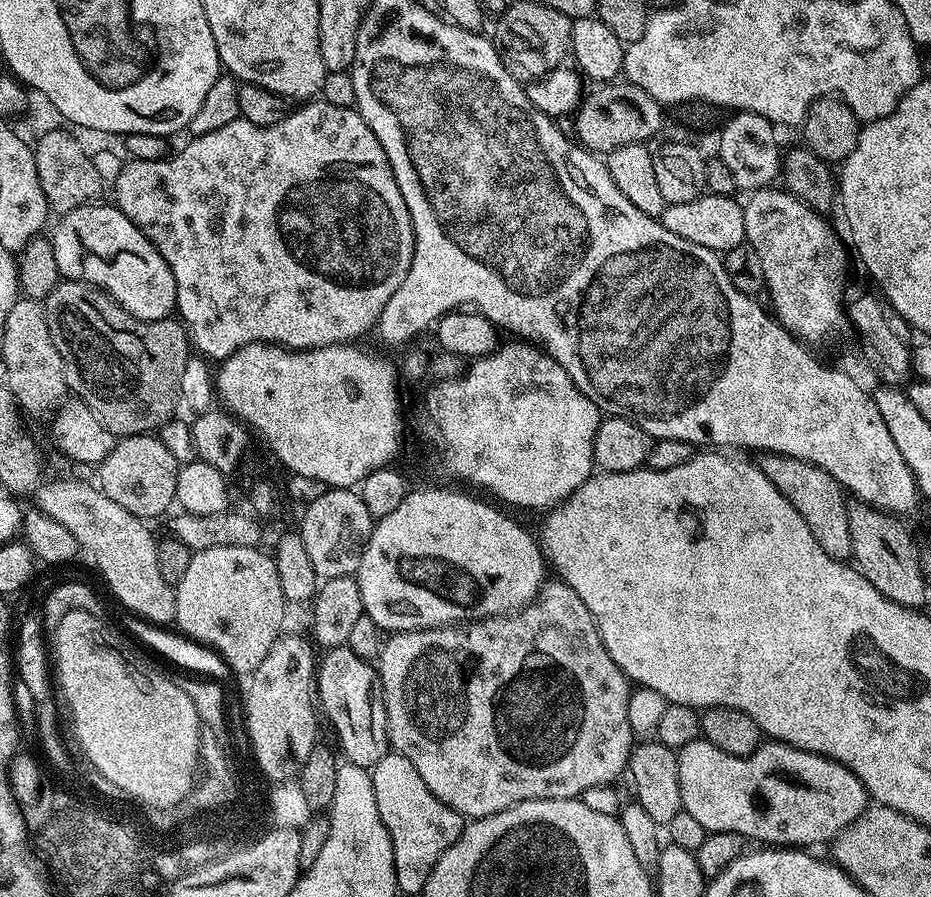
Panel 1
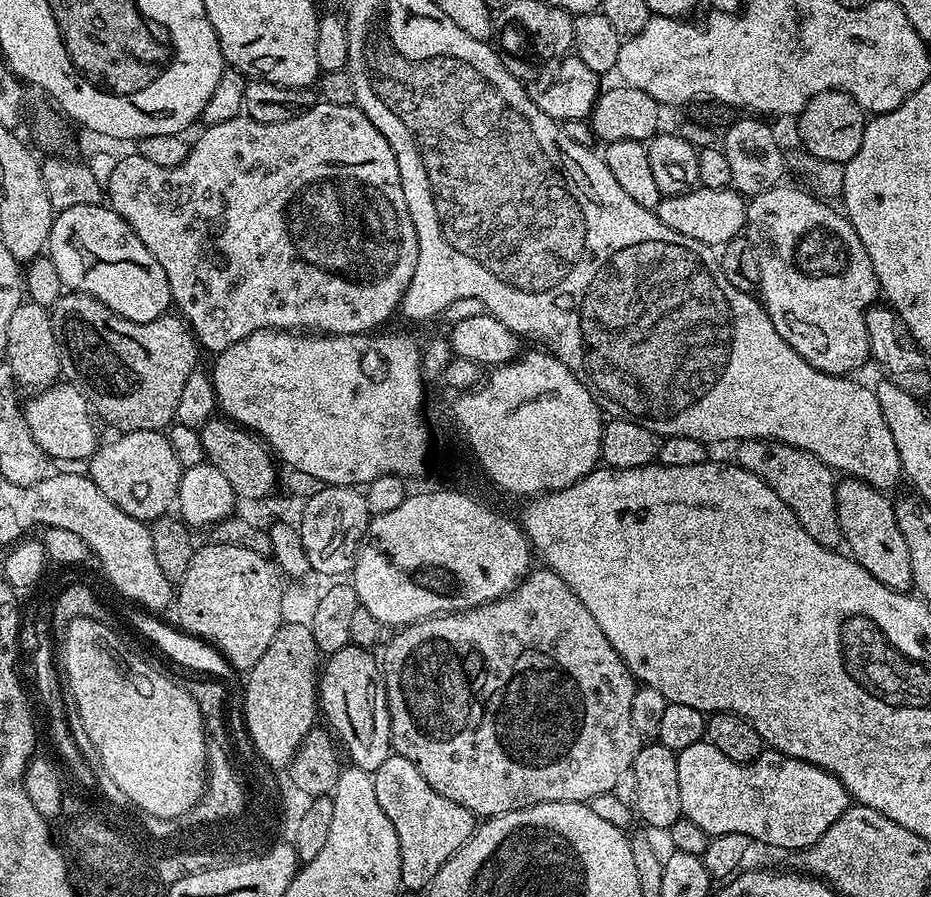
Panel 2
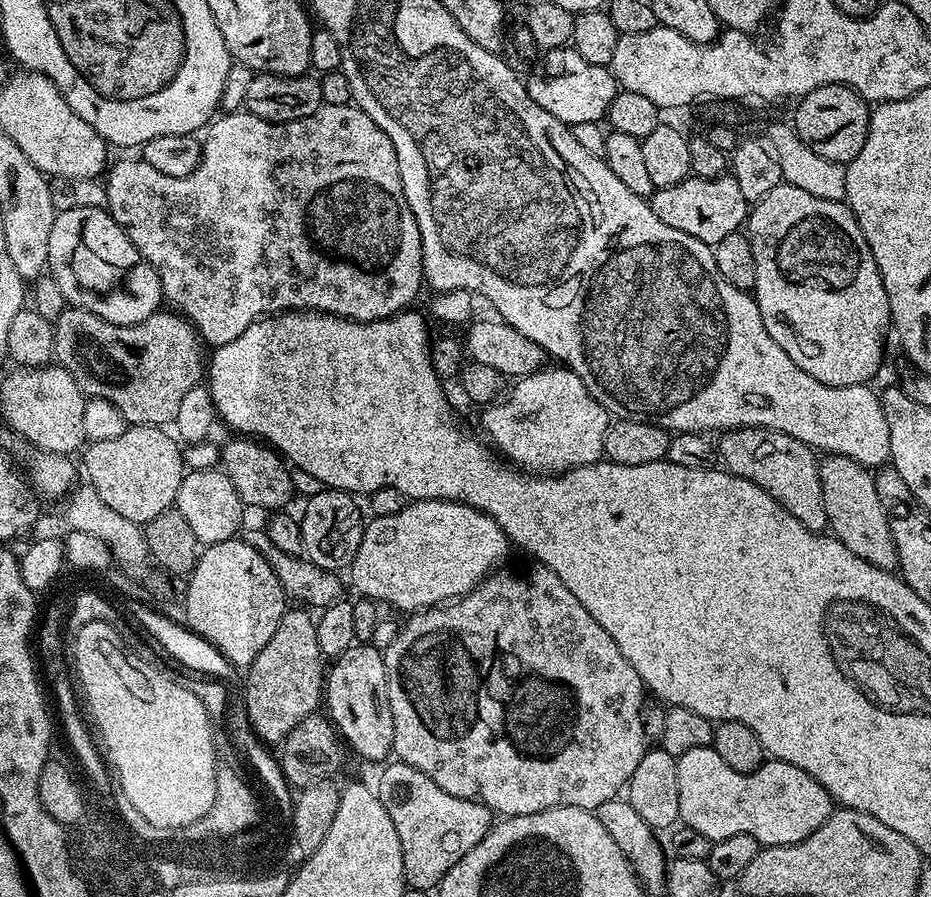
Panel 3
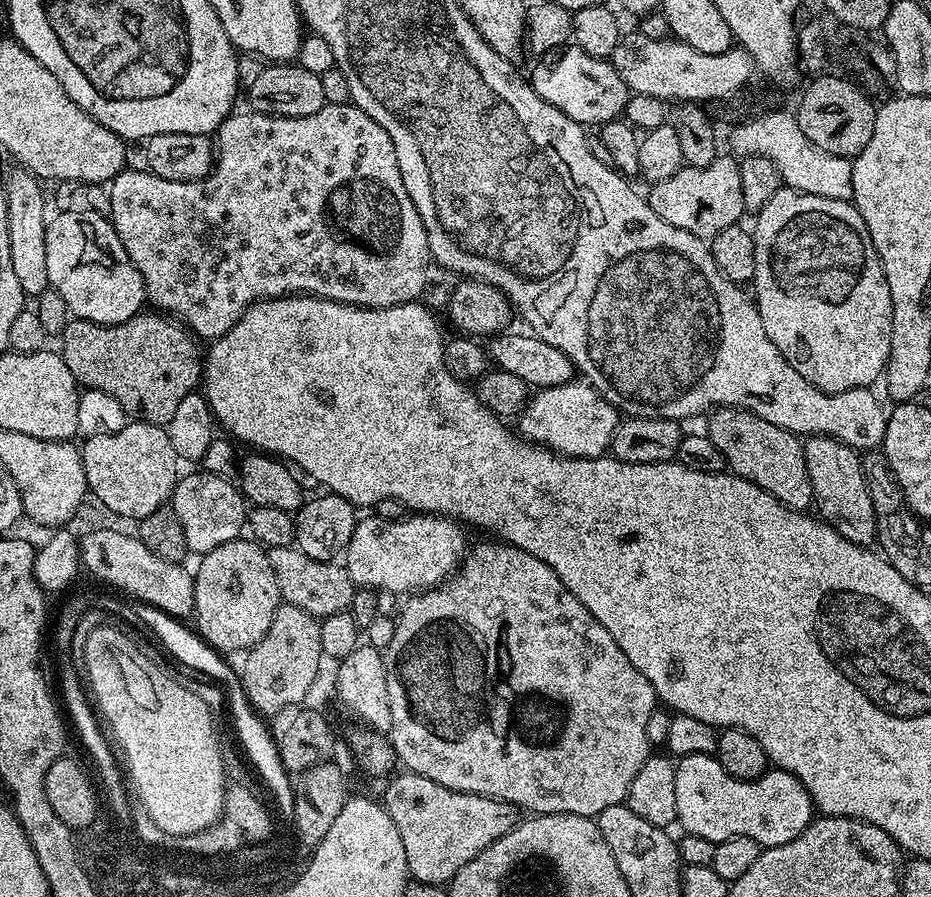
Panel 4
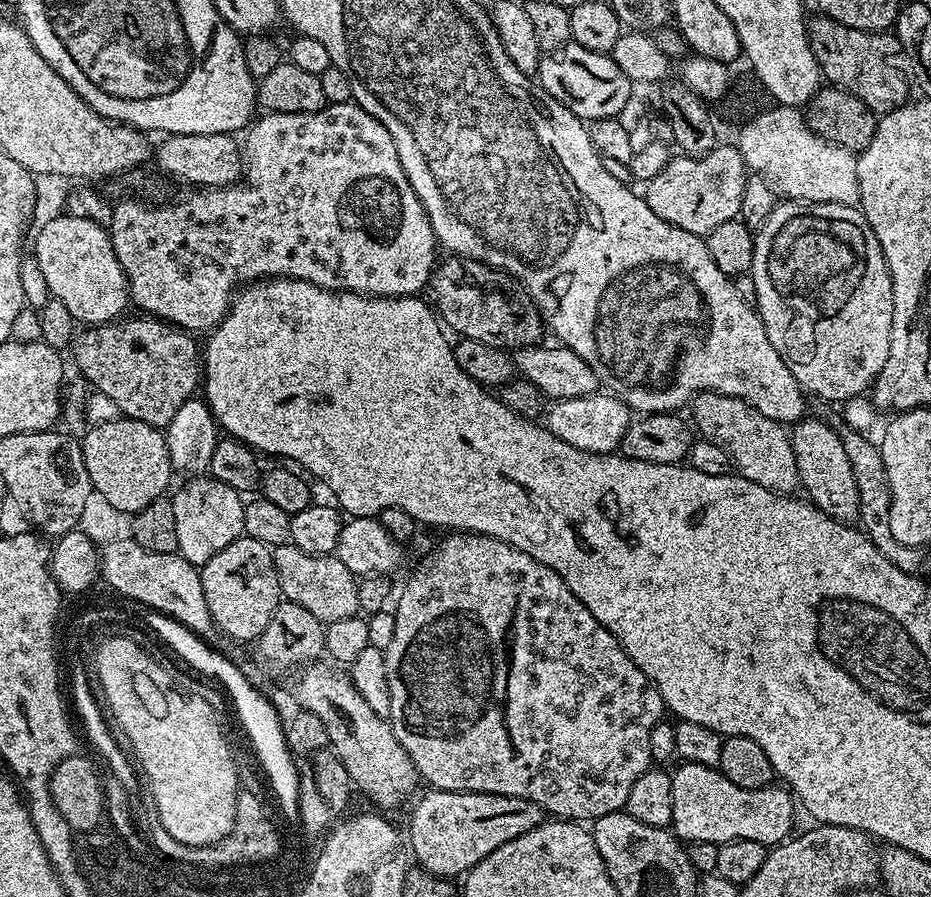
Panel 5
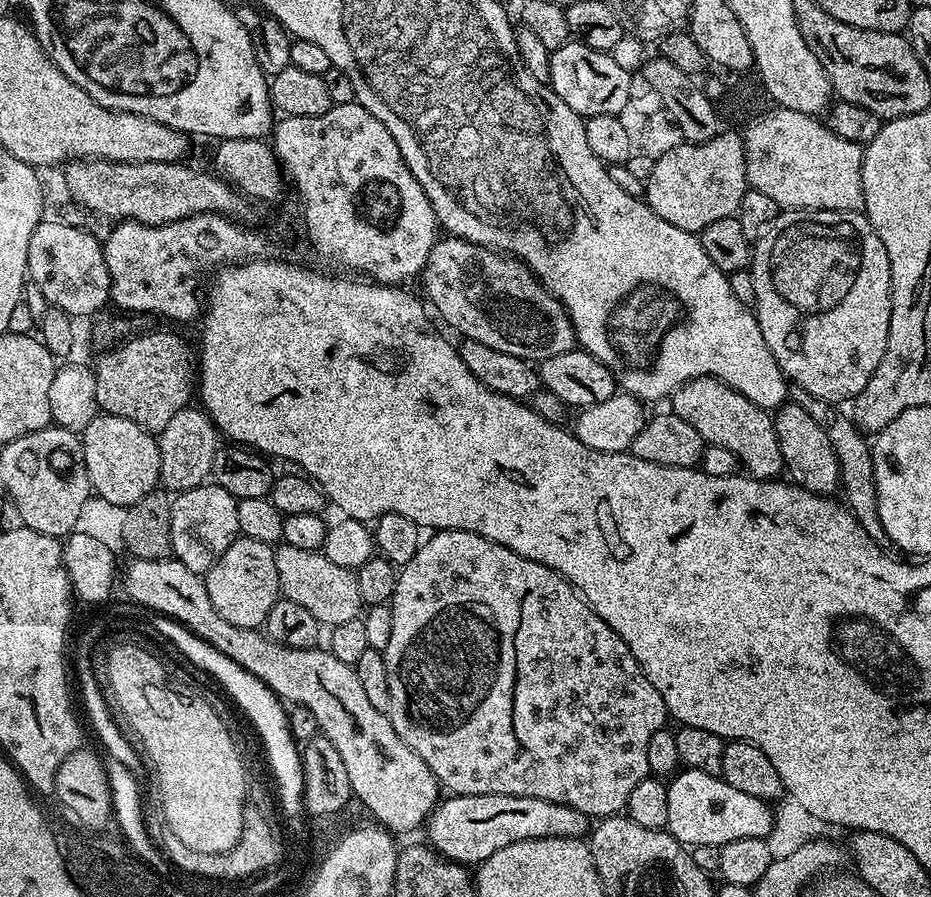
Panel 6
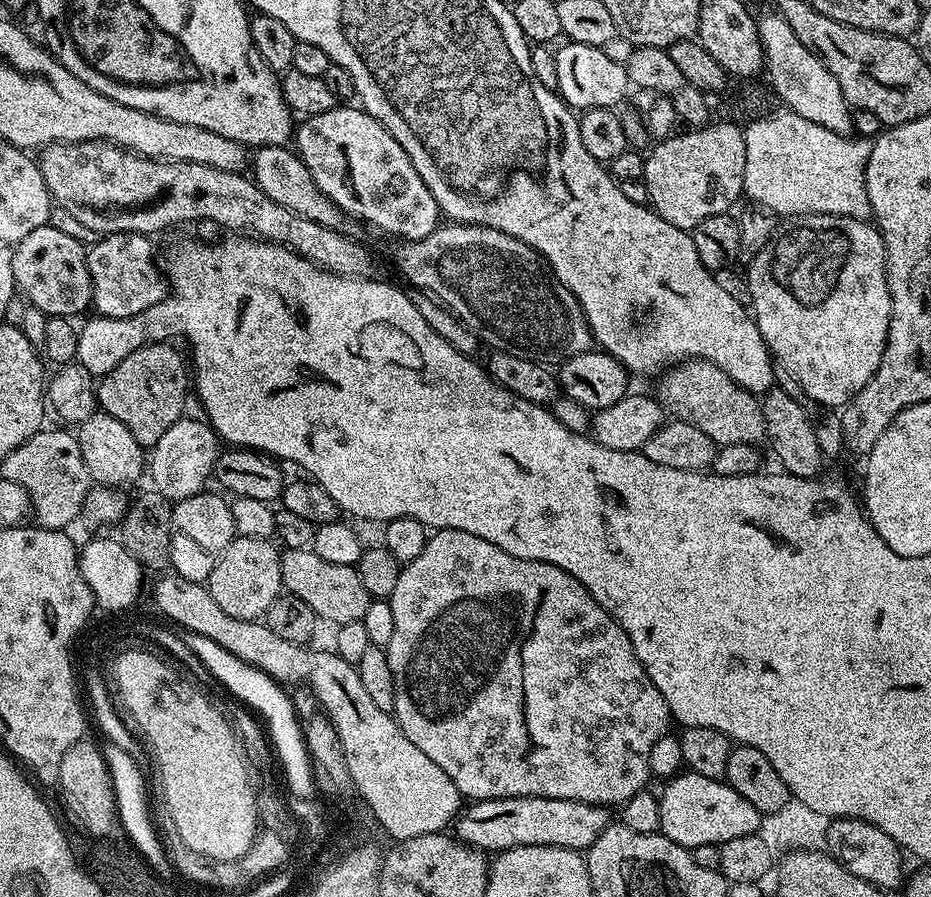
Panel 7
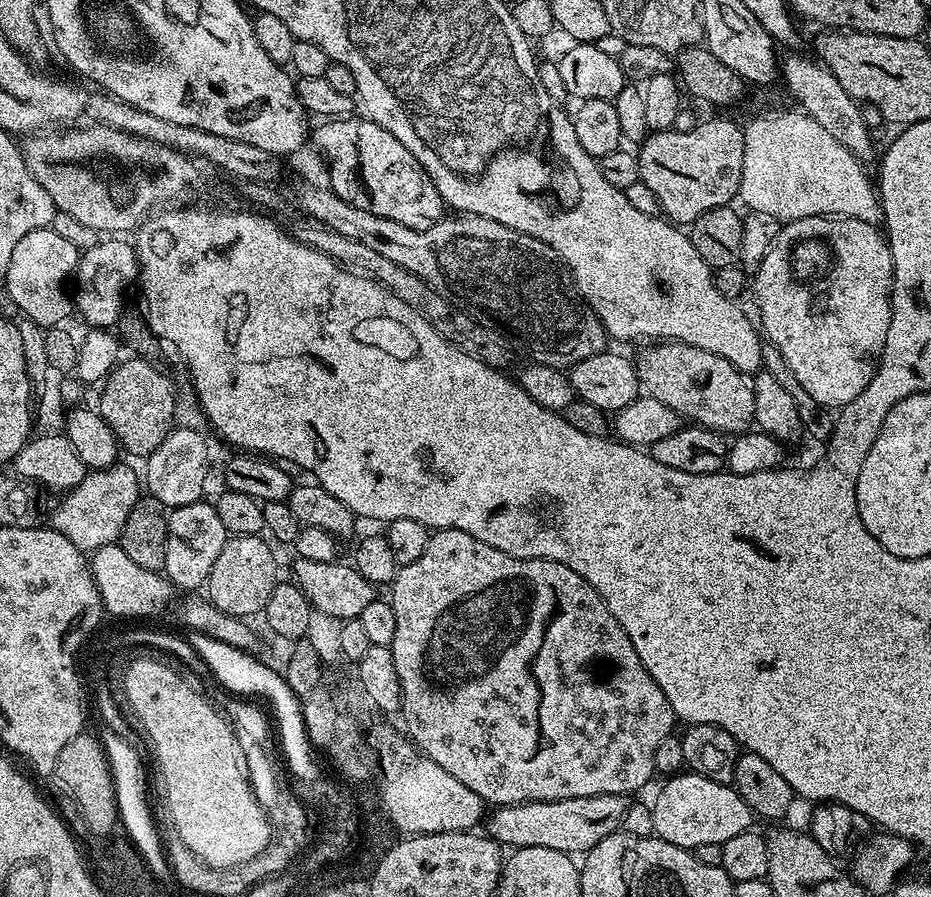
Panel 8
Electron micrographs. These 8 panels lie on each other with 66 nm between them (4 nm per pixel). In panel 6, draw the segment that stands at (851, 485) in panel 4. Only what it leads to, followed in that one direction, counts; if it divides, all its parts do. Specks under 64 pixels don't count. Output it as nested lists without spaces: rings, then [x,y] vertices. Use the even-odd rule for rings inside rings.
[[[785,402],[774,412],[778,446],[782,450],[784,467],[789,473],[792,471],[791,483],[819,496],[831,497],[835,493],[832,491],[841,487],[840,467],[838,458],[830,446],[825,425],[819,424],[802,405],[792,403]]]

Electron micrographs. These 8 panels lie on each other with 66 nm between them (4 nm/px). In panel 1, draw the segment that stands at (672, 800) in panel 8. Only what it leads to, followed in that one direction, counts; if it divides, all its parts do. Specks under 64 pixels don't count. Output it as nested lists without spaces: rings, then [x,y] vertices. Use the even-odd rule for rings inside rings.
[[[703,738],[690,742],[676,752],[678,786],[682,790],[683,811],[692,815],[710,832],[742,834],[745,841],[760,840],[764,846],[812,846],[836,839],[846,826],[854,822],[869,807],[868,791],[860,785],[858,777],[828,756],[798,750],[779,740],[761,743],[749,756],[735,756],[718,750]]]

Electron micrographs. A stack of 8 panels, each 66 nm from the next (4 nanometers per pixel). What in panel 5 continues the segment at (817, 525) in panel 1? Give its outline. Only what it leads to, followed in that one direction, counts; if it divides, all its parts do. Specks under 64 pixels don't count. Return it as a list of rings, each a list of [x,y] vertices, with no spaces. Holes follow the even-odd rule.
[[[699,392],[691,402],[690,411],[695,431],[728,455],[735,475],[758,482],[758,486],[766,486],[771,492],[792,494],[800,488],[798,462],[794,462],[792,437],[785,425],[766,418],[766,414],[754,410],[745,400],[723,396],[721,392]]]

